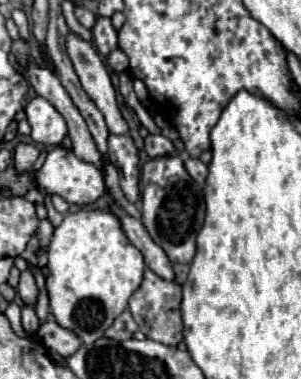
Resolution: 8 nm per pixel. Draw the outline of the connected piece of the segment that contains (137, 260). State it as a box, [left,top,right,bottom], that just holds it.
[42,210,144,344]

